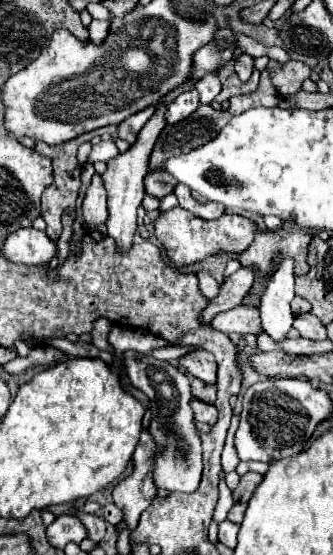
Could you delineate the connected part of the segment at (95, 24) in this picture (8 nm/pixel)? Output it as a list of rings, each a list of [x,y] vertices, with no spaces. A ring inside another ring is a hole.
[[[93,19],[88,26],[89,37],[94,44],[101,44],[110,30],[110,22],[108,20]]]

